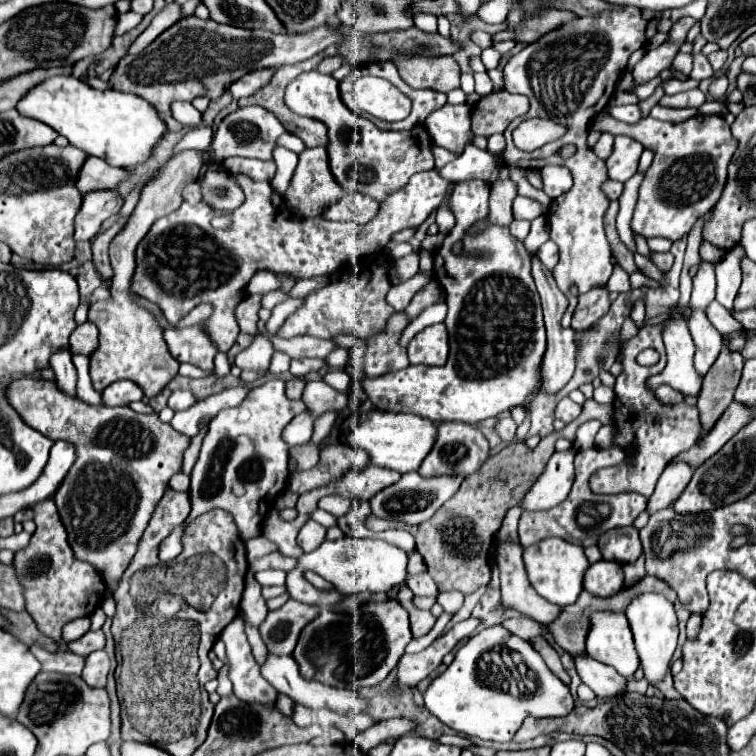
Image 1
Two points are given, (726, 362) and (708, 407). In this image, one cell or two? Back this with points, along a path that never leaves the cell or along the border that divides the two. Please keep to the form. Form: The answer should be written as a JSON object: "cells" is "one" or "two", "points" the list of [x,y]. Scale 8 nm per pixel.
{"cells":"one","points":[[718,385]]}

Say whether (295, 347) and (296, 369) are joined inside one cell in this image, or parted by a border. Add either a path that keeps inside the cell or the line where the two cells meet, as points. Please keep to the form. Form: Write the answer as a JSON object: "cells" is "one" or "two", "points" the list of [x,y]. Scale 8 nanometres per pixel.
{"cells":"two","points":[[290,360],[302,358],[317,358],[326,360]]}

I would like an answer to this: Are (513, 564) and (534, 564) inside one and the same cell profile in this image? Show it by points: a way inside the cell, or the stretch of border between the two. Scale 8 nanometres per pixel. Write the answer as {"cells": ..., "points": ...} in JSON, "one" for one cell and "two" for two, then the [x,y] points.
{"cells":"two","points":[[524,548],[522,558],[530,586],[543,599],[553,603],[553,605],[558,605],[560,608]]}

